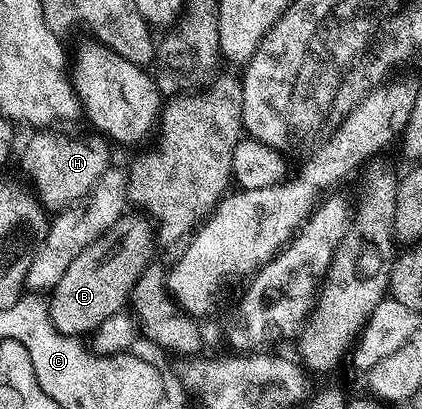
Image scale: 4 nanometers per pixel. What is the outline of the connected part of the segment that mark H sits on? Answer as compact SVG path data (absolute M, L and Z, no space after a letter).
M61 129L34 130L21 151L21 165L33 181L31 185L37 198L53 213L64 210L71 201L87 193L111 166L110 144L100 134L64 135L57 130Z

